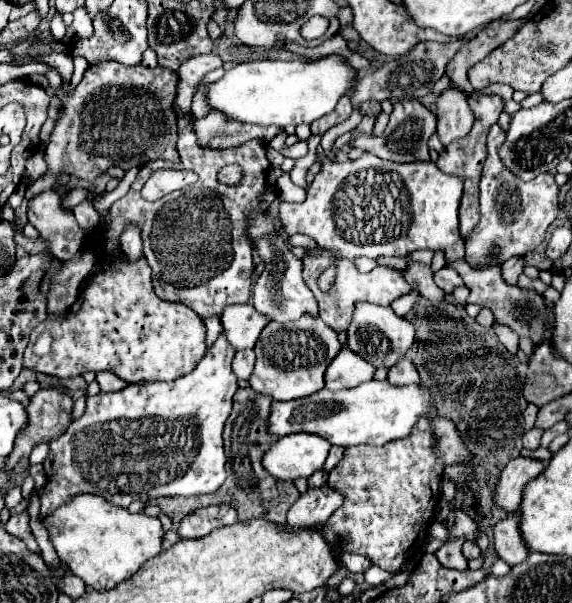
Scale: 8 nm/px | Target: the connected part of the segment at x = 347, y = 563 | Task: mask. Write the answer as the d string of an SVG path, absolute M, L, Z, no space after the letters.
M343 552L339 554L339 560L343 564L343 568L351 570L351 572L365 572L367 568L373 566L373 562L367 558L367 556L353 556L349 552Z

